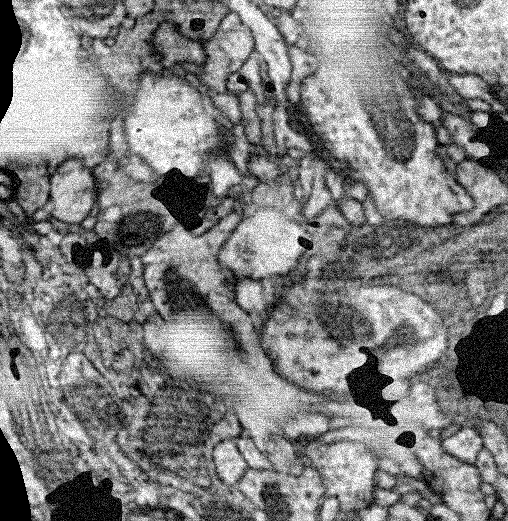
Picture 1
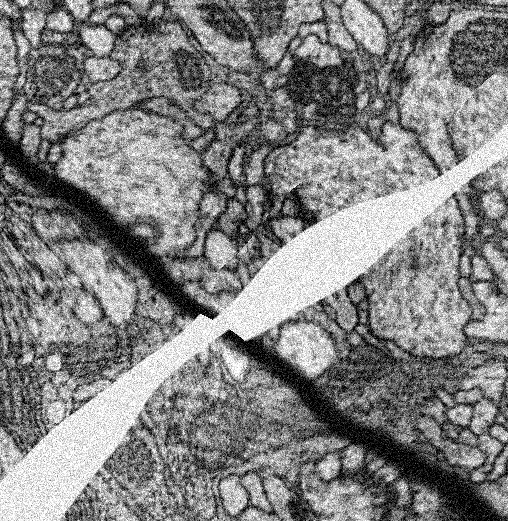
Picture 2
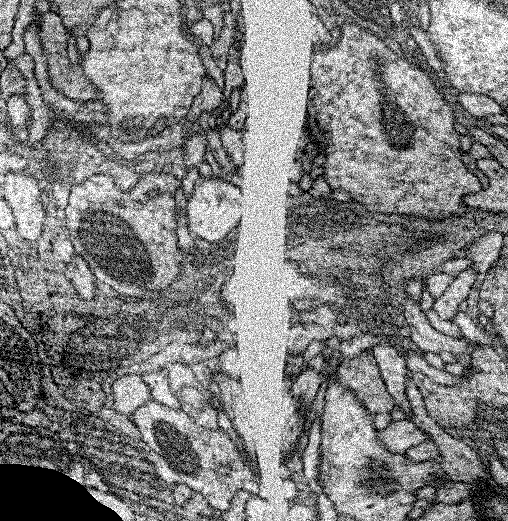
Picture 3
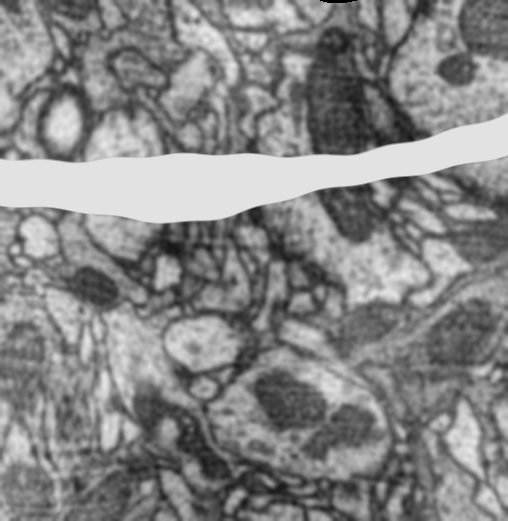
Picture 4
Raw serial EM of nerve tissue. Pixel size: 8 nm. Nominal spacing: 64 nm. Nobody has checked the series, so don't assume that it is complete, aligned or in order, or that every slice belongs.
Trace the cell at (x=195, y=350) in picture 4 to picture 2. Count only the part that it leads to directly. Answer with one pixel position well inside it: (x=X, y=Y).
(x=303, y=352)

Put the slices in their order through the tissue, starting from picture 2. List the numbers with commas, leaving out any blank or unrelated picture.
2, 3, 1, 4

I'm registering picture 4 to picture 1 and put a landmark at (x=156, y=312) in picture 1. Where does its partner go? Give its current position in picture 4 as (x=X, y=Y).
(x=114, y=386)

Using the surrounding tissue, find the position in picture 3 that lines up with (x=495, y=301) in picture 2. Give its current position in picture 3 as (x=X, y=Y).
(x=503, y=176)

